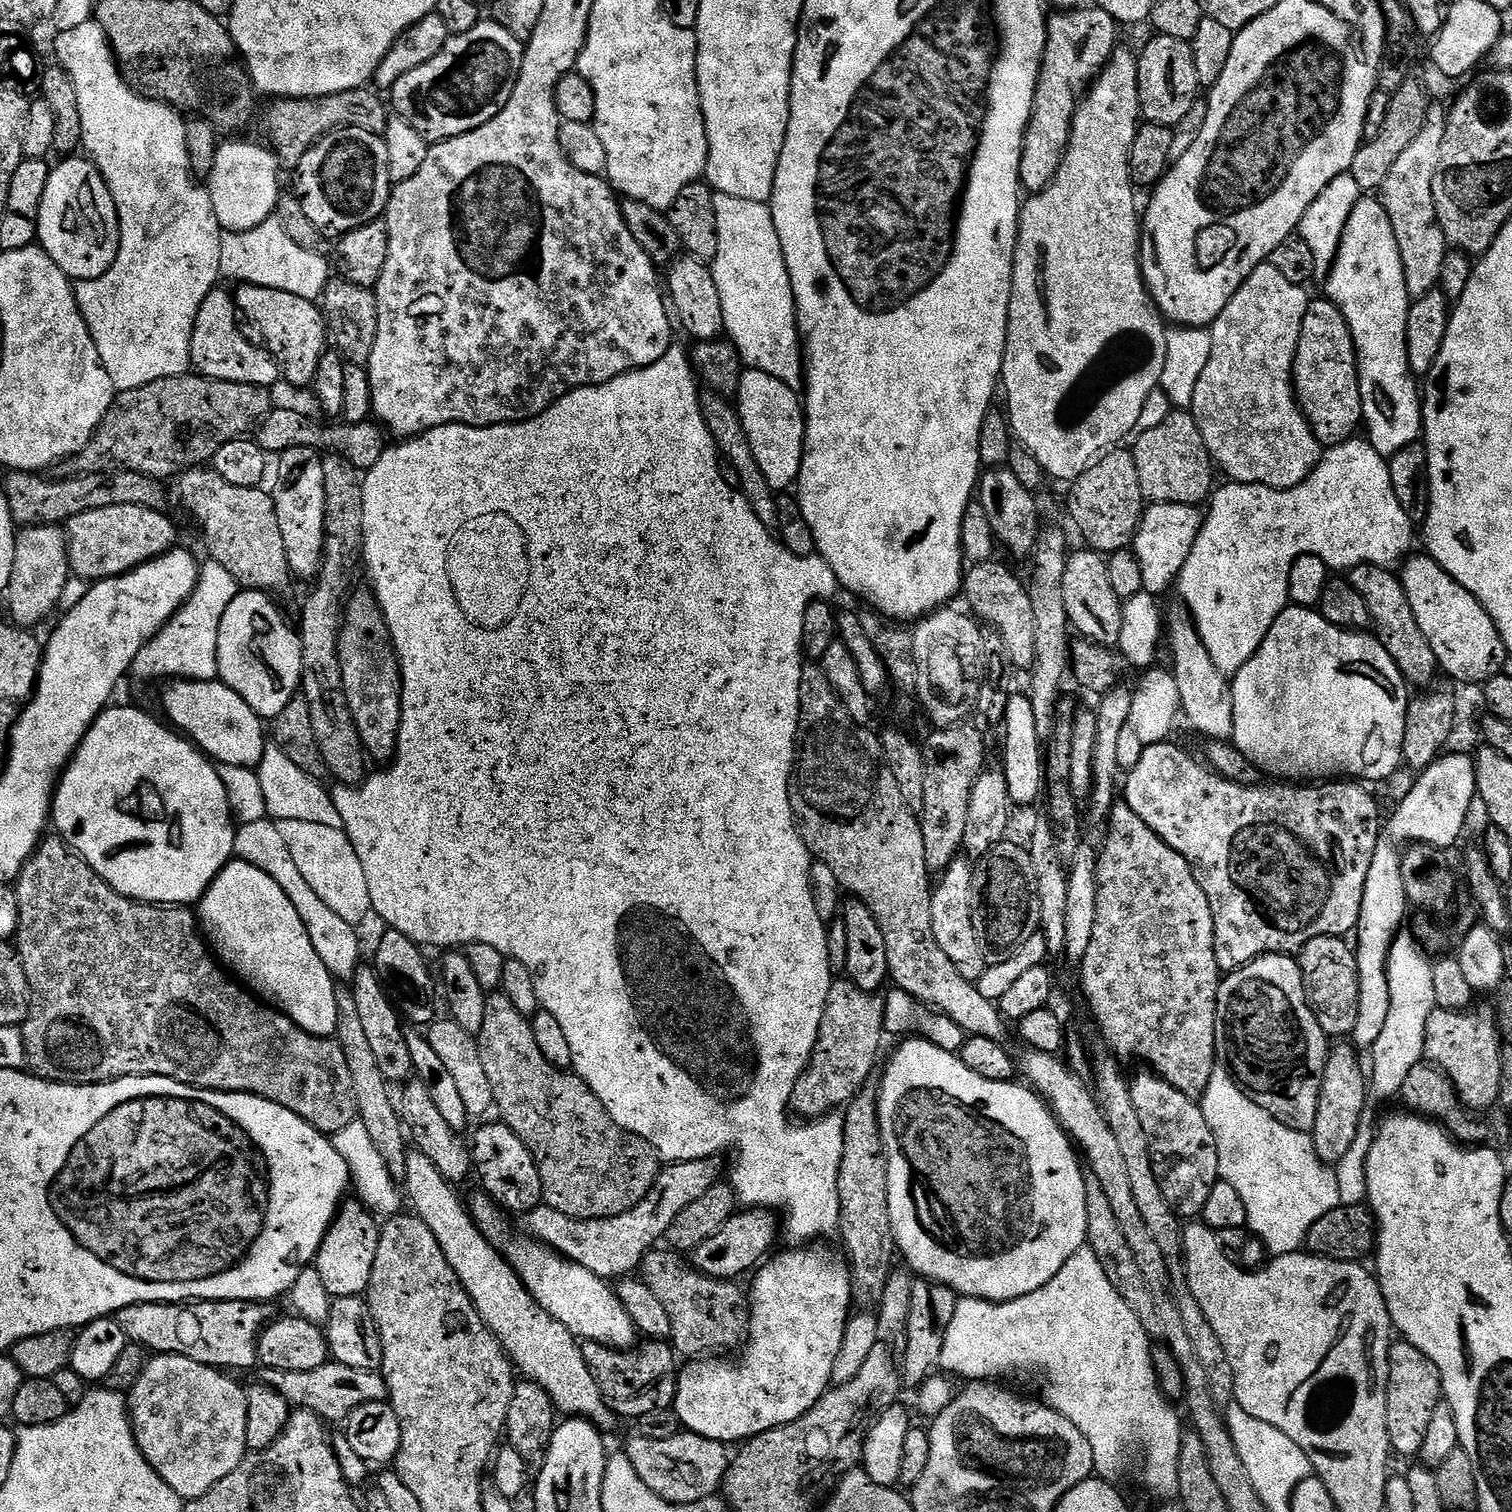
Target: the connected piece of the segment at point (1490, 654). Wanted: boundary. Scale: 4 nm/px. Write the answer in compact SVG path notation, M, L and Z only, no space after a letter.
M1412 554L1403 561L1398 575L1402 586L1406 590L1406 598L1410 598L1410 610L1414 610L1414 618L1418 618L1418 626L1422 629L1422 634L1426 634L1426 642L1430 642L1430 650L1434 650L1434 658L1438 665L1439 671L1444 672L1452 680L1457 680L1460 684L1476 684L1483 686L1487 680L1501 675L1504 670L1504 661L1509 659L1509 652L1504 649L1502 638L1486 610L1438 562L1427 554L1416 556Z

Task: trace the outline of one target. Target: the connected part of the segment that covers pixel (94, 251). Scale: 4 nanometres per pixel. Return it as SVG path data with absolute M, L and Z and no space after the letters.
M64 158L60 165L53 167L48 173L46 194L42 194L40 217L36 219L38 244L44 253L66 273L69 280L97 280L116 261L122 239L122 221L118 218L114 198L91 159Z

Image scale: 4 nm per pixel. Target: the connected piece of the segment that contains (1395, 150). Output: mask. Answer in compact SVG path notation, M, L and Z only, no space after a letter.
M1405 79L1404 85L1397 92L1391 93L1391 104L1385 122L1378 131L1378 136L1373 140L1361 143L1350 169L1350 175L1354 178L1354 182L1358 182L1361 193L1375 193L1384 185L1386 174L1390 174L1394 162L1398 162L1398 157L1408 149L1410 142L1414 142L1414 138L1418 138L1418 134L1422 134L1429 103L1430 97L1420 80Z

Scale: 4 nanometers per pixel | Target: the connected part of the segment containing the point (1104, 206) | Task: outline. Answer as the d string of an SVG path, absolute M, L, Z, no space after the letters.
M1124 46L1117 47L1116 51L1112 53L1108 59L1108 65L1103 68L1100 75L1092 82L1091 88L1086 93L1086 98L1081 100L1079 108L1076 109L1074 118L1072 119L1072 133L1068 139L1068 149L1064 151L1062 162L1058 166L1056 176L1052 183L1044 188L1041 192L1029 195L1023 201L1020 210L1020 225L1018 226L1018 234L1016 235L1016 253L1012 259L1012 297L1010 298L1010 310L1008 311L1008 329L1006 330L1006 346L1004 347L1004 365L1000 371L1002 377L1002 396L1004 392L1004 400L1008 403L1006 407L1006 415L1008 417L1008 426L1012 429L1012 435L1015 443L1022 445L1026 450L1030 450L1030 454L1034 454L1034 458L1038 458L1038 462L1043 466L1045 473L1049 477L1052 476L1056 480L1065 480L1071 482L1077 480L1086 469L1099 457L1101 454L1109 451L1113 446L1119 445L1123 436L1131 437L1136 432L1136 423L1138 417L1142 415L1142 406L1146 403L1146 398L1150 398L1150 394L1160 386L1160 379L1162 378L1162 366L1166 366L1166 338L1169 334L1169 329L1166 327L1166 321L1159 312L1156 311L1156 305L1152 303L1152 296L1148 292L1148 288L1144 285L1144 275L1140 269L1140 230L1142 227L1141 217L1138 215L1138 208L1136 212L1136 195L1137 189L1130 178L1130 166L1128 159L1130 158L1130 146L1134 146L1134 134L1136 133L1138 125L1141 123L1142 117L1140 115L1140 95L1138 94L1138 66L1136 65L1138 56L1135 51L1127 52Z

